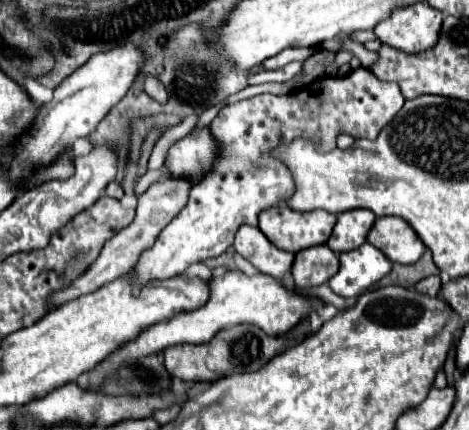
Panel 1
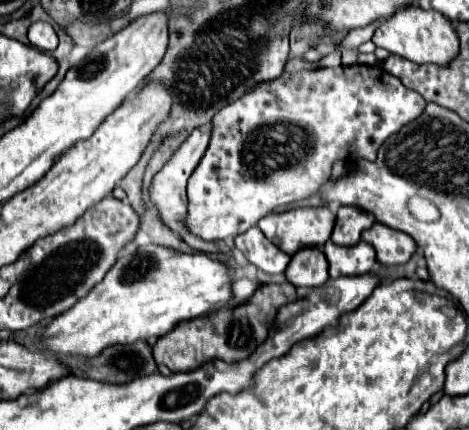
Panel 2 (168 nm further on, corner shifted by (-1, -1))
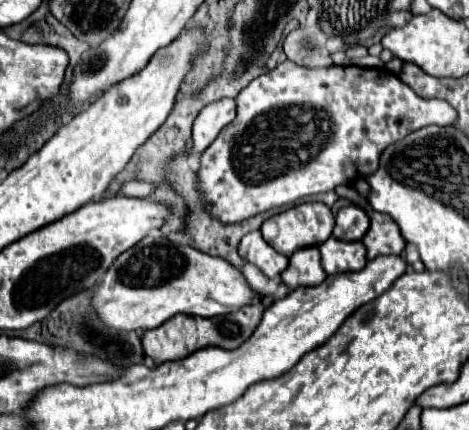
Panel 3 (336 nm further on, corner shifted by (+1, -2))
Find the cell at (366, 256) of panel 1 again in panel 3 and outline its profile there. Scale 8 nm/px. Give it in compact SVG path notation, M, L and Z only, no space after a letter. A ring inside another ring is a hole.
M330 237L318 249L322 253L322 267L328 275L360 271L366 265L366 247L362 241L342 241Z

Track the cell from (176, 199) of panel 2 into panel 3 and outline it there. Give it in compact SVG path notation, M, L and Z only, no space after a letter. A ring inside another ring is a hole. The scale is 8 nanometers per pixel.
M220 99L206 105L194 121L192 127L192 153L202 153L236 117L236 101L234 99Z

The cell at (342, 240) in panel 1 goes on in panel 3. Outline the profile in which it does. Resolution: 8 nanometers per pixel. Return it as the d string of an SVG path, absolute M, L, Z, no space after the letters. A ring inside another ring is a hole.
M340 199L334 207L334 217L336 217L336 227L334 227L334 237L338 239L344 239L344 241L358 241L364 237L364 233L368 231L368 225L370 225L370 219L368 219L368 213L346 201L346 199Z

